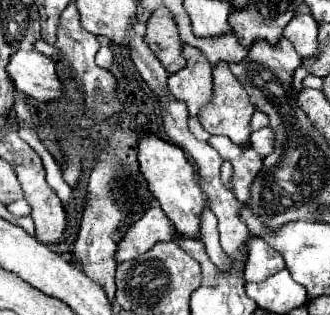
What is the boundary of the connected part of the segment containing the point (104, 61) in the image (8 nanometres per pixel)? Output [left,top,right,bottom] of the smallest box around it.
[97,45,113,69]

